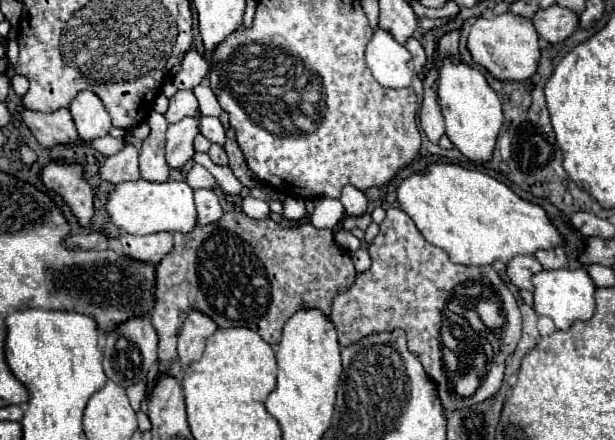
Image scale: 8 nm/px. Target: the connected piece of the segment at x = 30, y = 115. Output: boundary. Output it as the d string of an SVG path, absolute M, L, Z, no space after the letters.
M20 107L20 113L40 145L44 147L84 145L72 117L68 115L70 113L68 109L58 109L54 113L36 113L26 107Z

